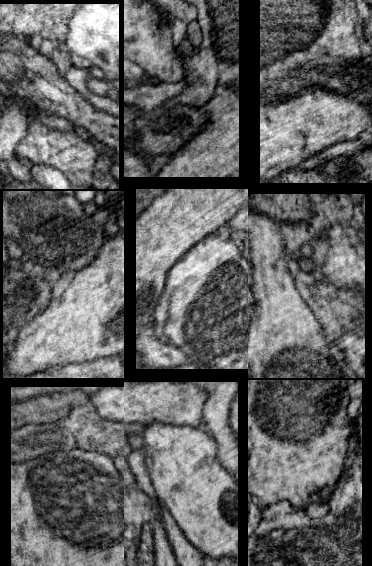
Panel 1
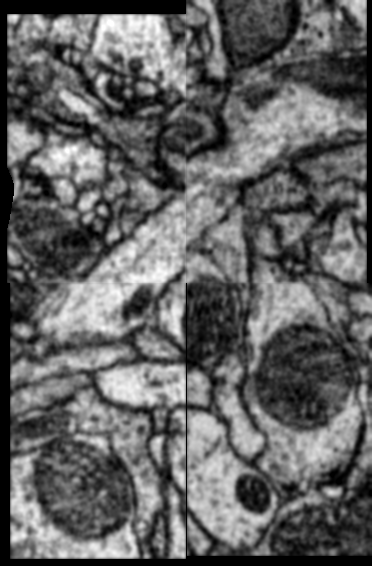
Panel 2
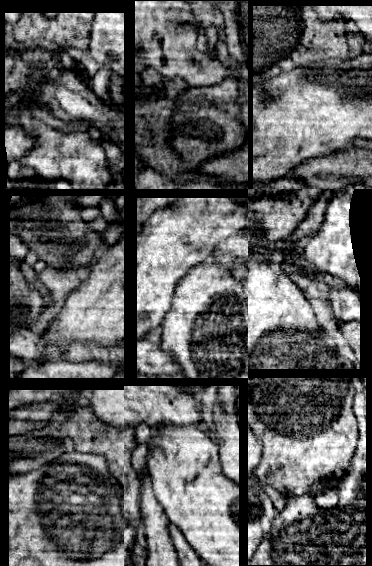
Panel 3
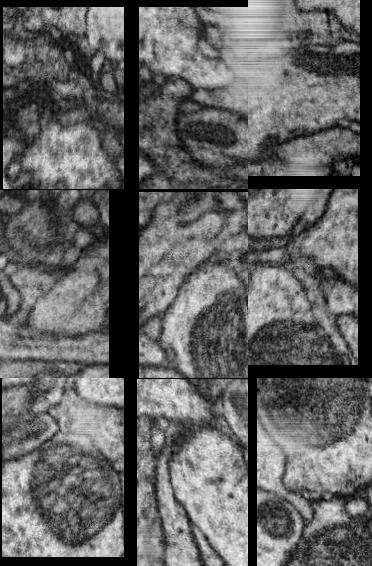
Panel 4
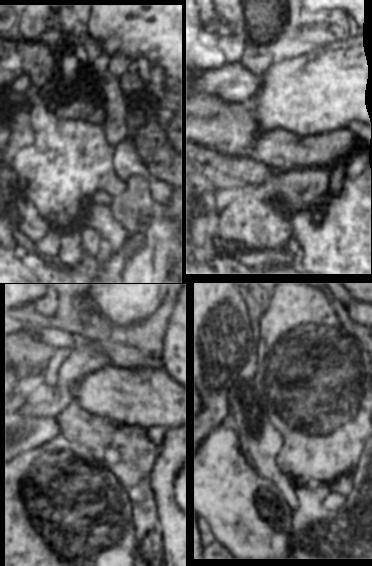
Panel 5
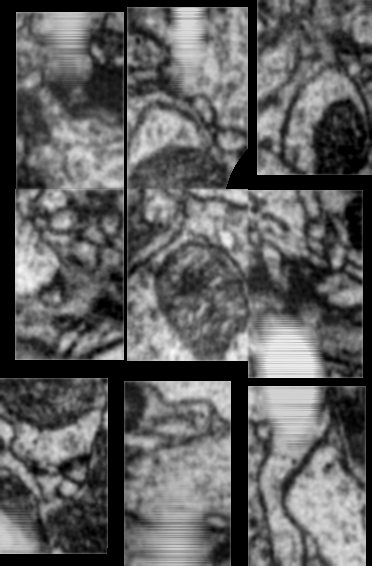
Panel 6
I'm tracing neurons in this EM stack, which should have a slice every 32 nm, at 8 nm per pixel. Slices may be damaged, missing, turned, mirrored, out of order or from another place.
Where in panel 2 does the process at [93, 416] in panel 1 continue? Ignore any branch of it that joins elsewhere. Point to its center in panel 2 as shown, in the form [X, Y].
[129, 430]

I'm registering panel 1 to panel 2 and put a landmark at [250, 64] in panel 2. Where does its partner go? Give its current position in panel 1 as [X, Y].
[264, 62]

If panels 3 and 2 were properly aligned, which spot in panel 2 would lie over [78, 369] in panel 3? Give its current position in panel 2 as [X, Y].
[78, 355]

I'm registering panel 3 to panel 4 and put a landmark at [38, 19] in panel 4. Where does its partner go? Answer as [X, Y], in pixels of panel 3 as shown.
[30, 29]

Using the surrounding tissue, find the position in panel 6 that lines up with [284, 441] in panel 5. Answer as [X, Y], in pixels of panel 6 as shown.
[15, 431]

